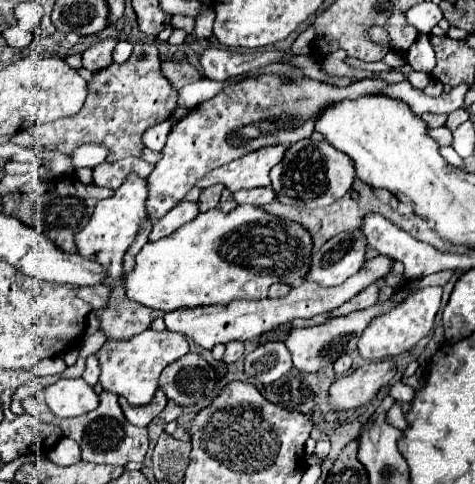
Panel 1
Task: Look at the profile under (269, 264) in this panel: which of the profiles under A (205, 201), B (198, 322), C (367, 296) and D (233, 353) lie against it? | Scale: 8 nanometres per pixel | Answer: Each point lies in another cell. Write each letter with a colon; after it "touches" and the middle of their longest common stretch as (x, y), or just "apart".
A: touches (208, 210)
B: touches (217, 304)
C: apart
D: apart

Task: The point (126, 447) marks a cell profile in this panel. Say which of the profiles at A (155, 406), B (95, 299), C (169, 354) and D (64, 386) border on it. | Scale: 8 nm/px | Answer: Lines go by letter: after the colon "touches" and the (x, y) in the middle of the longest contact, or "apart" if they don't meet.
A: touches (126, 417)
B: apart
C: touches (111, 392)
D: touches (88, 412)

